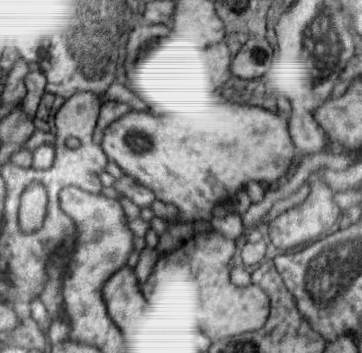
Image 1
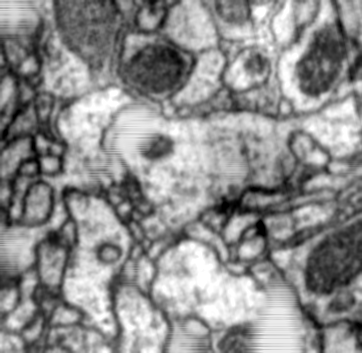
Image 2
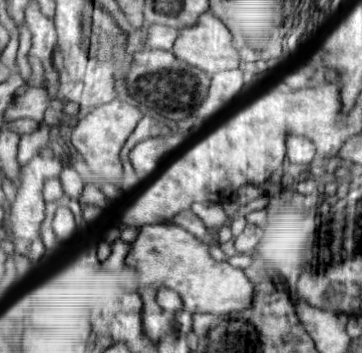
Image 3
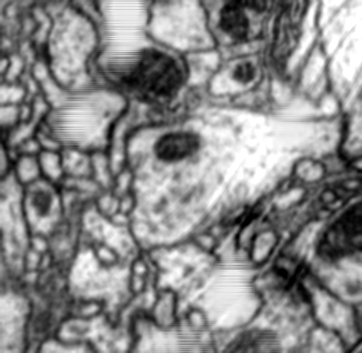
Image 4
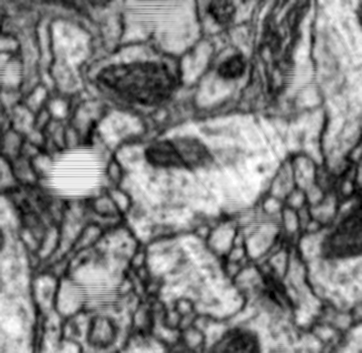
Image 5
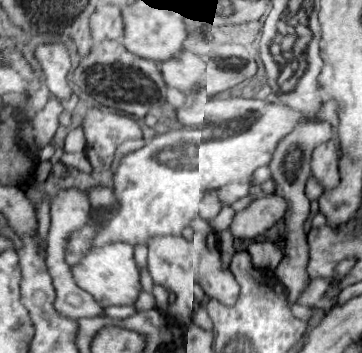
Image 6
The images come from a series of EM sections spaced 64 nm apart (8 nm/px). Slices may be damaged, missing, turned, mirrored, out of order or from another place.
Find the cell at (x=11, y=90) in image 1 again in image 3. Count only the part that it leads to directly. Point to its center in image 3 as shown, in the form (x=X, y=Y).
(x=8, y=140)

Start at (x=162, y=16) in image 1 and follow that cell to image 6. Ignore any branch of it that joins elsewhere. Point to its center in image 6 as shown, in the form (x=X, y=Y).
(x=107, y=23)

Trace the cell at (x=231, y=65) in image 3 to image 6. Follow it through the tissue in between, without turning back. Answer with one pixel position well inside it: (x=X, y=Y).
(x=153, y=29)

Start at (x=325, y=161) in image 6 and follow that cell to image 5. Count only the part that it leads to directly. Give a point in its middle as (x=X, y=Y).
(x=304, y=169)

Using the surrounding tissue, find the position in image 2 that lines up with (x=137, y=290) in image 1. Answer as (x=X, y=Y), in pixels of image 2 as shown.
(x=140, y=286)

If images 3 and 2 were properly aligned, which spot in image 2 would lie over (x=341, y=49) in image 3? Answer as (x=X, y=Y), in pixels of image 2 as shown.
(x=357, y=64)

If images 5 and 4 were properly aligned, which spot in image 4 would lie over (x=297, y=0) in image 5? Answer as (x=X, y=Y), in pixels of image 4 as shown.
(x=299, y=1)

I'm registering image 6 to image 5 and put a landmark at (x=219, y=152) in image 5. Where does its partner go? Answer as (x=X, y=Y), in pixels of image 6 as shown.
(x=214, y=130)

